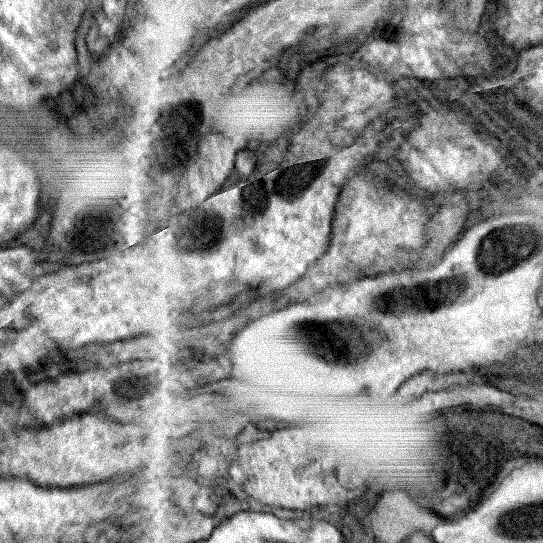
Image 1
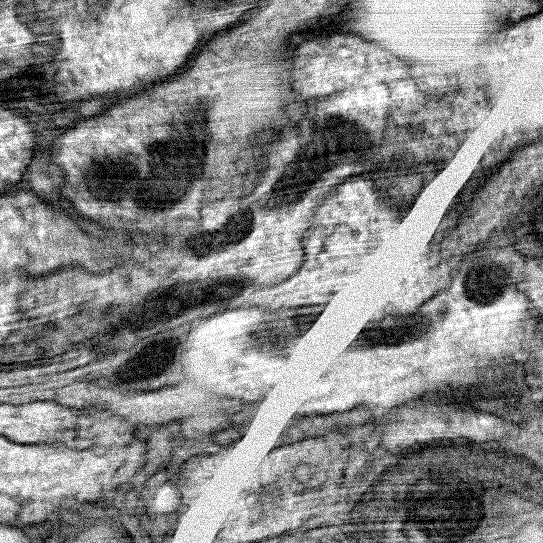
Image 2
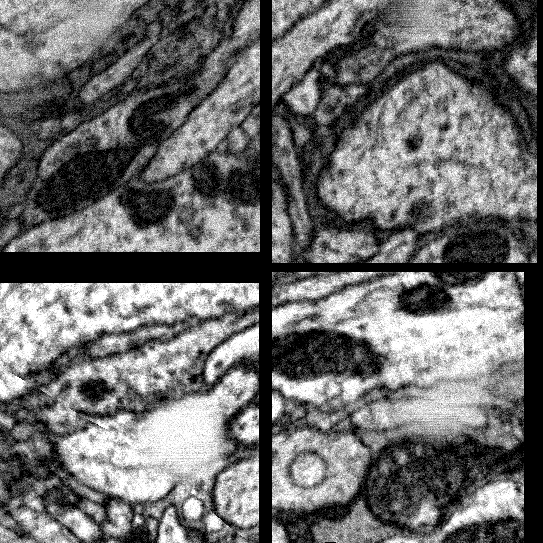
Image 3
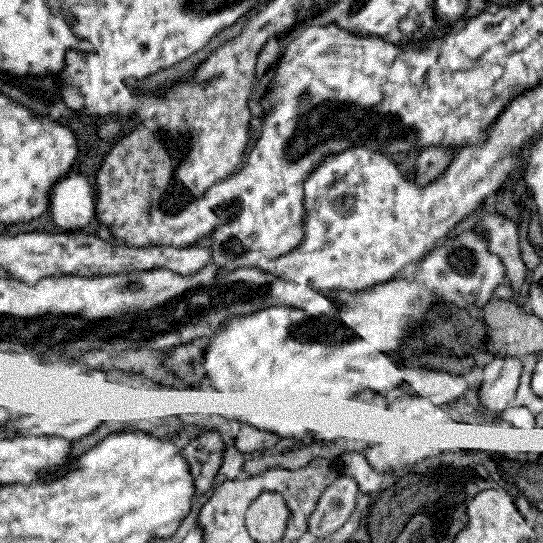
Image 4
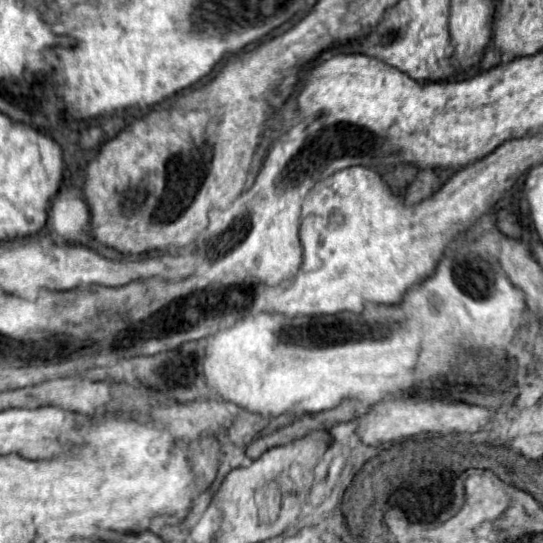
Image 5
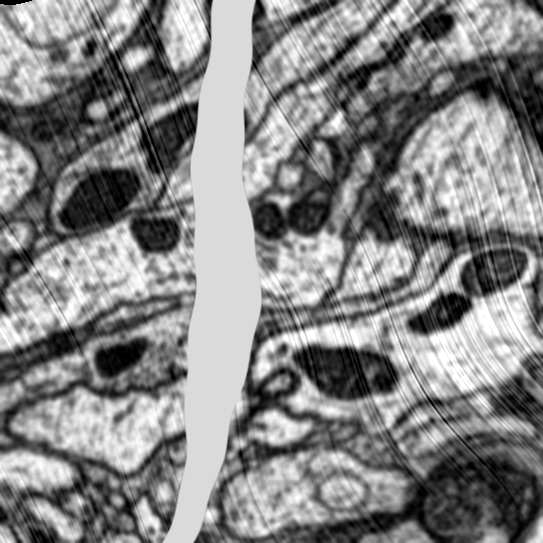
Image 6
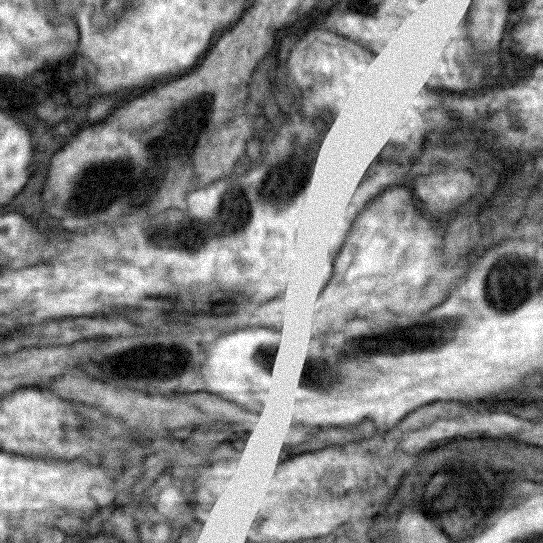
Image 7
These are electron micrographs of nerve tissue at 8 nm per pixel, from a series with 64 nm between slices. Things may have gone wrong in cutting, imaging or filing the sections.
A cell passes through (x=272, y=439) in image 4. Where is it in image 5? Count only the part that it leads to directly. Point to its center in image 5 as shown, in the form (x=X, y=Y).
(x=244, y=426)

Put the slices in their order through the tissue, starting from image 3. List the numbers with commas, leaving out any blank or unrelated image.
3, 6, 1, 7, 2, 5, 4

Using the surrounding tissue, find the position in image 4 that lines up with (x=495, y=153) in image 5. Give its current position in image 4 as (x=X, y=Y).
(x=497, y=120)

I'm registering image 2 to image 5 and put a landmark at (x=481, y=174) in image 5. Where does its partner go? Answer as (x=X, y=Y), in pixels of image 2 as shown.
(x=498, y=191)

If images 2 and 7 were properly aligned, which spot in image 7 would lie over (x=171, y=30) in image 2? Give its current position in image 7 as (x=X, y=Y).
(x=186, y=31)

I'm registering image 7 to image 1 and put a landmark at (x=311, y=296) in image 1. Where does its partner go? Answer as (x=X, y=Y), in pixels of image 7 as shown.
(x=277, y=322)

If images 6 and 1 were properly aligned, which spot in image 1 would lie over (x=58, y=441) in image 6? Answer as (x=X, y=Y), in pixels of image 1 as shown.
(x=65, y=477)

